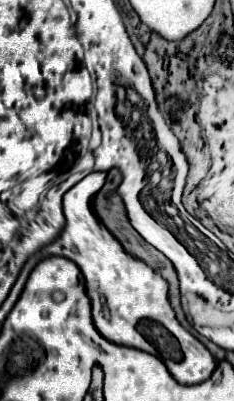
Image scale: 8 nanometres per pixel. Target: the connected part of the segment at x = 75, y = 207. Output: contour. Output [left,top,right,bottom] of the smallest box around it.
[41,171,217,385]

